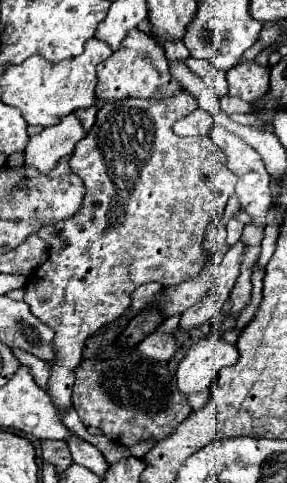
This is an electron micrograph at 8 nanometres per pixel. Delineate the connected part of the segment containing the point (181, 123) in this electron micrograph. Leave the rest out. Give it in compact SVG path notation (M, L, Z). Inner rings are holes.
M196 108L190 116L184 116L182 120L178 120L174 124L174 132L178 136L208 136L210 130L214 128L214 118L210 116L210 112Z

